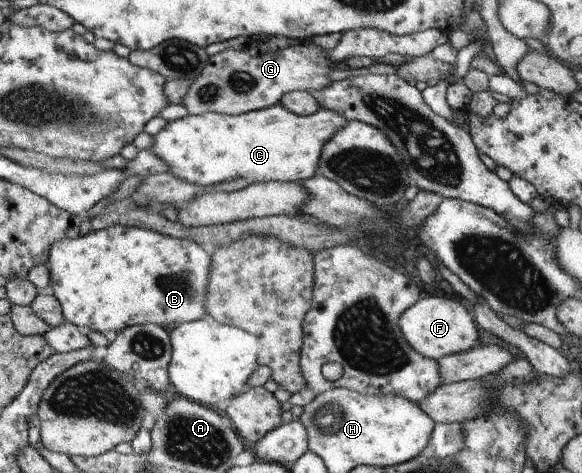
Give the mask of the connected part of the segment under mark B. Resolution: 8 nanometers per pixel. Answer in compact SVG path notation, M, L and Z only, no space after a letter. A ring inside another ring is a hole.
M115 225L77 238L62 238L50 246L48 270L54 298L60 302L67 323L81 330L122 332L124 328L156 324L170 332L174 326L207 317L204 310L210 276L210 254L192 239L176 239L154 230Z

